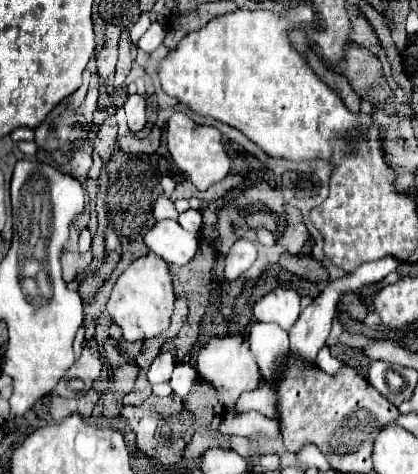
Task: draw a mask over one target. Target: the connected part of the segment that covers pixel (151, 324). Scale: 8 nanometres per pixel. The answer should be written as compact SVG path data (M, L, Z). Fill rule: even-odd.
M149 252L147 256L137 258L119 276L111 292L111 298L107 302L107 312L121 326L123 338L127 342L135 342L135 340L155 338L167 330L169 318L173 314L173 302L175 302L175 294L173 294L173 278L169 266L163 262L163 258Z

